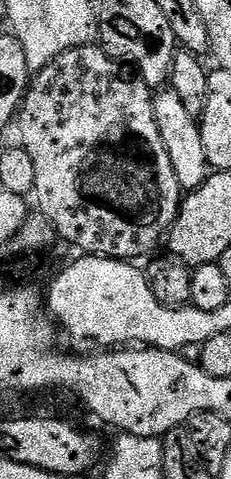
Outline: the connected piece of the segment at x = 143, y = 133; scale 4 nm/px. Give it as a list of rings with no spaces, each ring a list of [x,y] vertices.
[[[93,43],[74,47],[70,51],[62,51],[41,73],[31,78],[28,91],[18,110],[18,125],[20,121],[19,144],[30,155],[34,162],[34,198],[35,207],[49,225],[54,228],[57,238],[62,242],[69,241],[81,254],[93,257],[114,257],[118,261],[132,261],[147,258],[153,252],[156,244],[163,242],[168,236],[168,230],[176,222],[180,213],[182,190],[174,175],[174,163],[170,163],[170,155],[166,143],[162,143],[162,135],[158,131],[158,123],[154,123],[154,107],[152,106],[153,90],[149,89],[143,79],[131,68],[125,67],[115,57],[110,56],[99,44]]]

